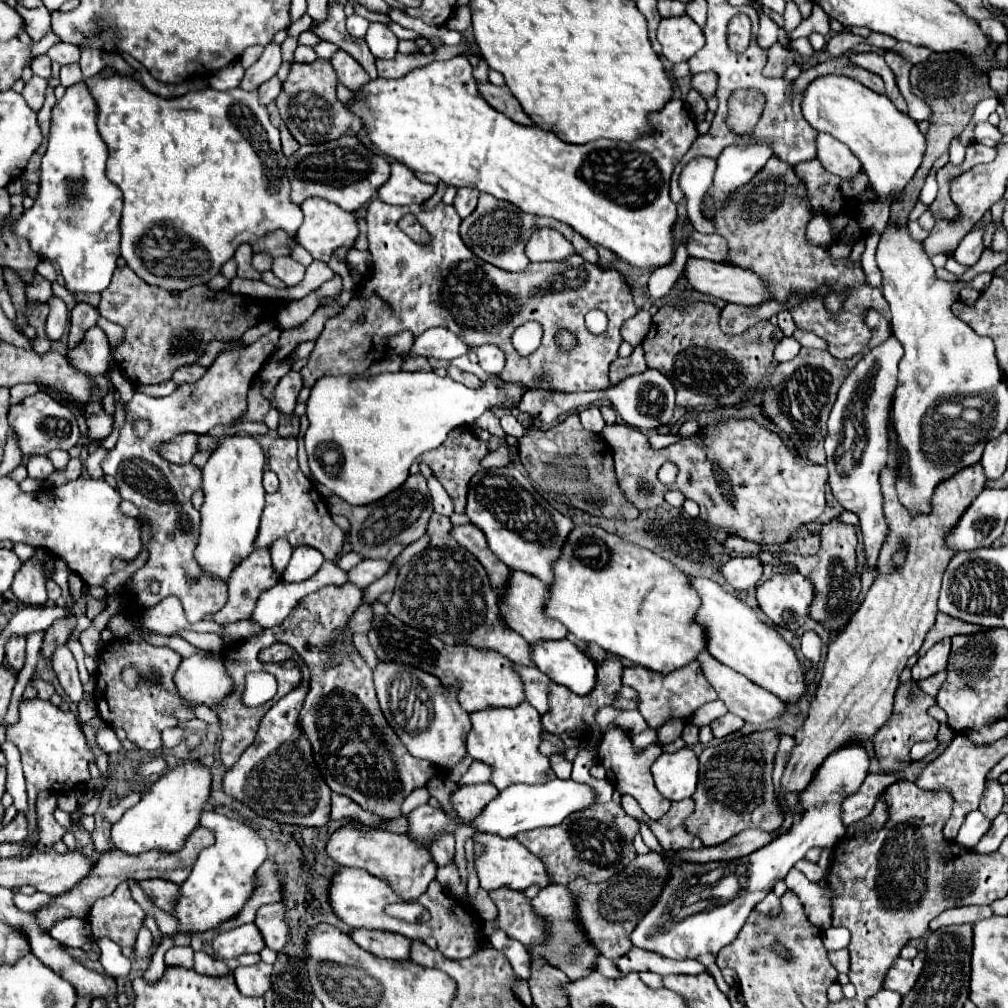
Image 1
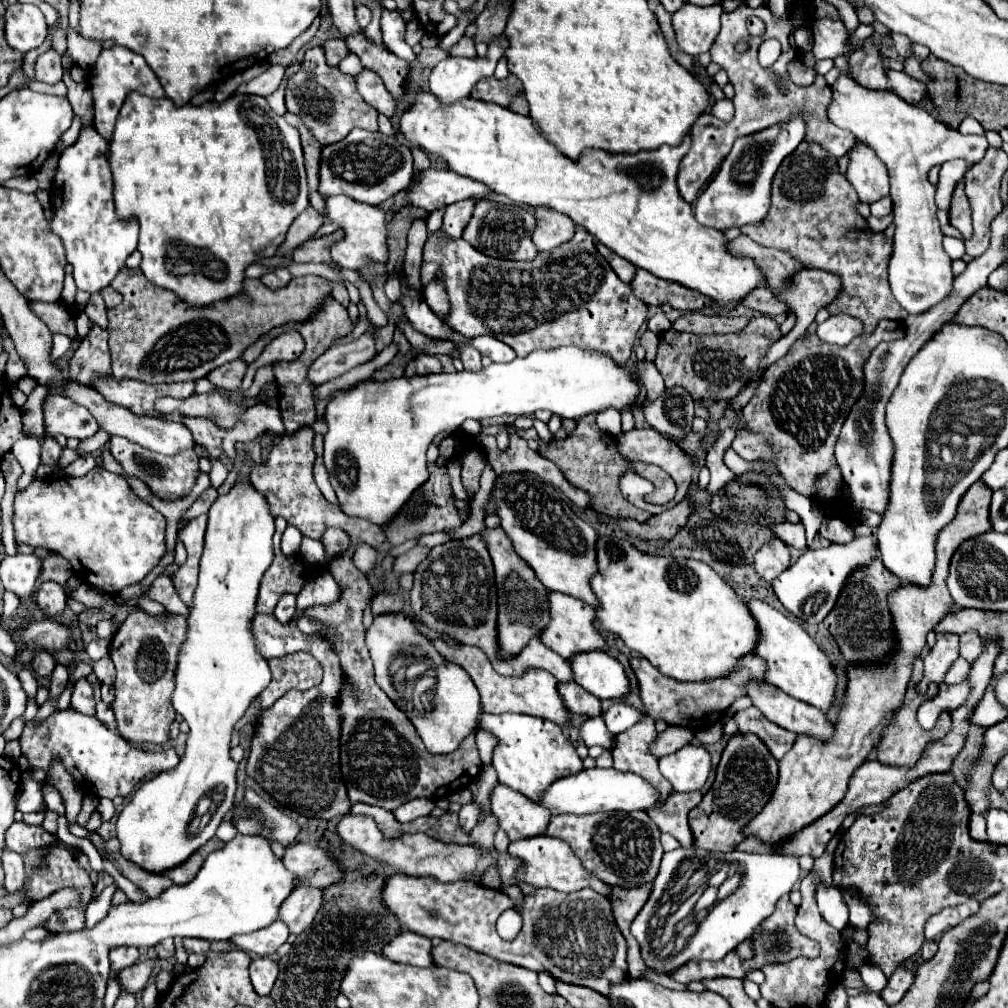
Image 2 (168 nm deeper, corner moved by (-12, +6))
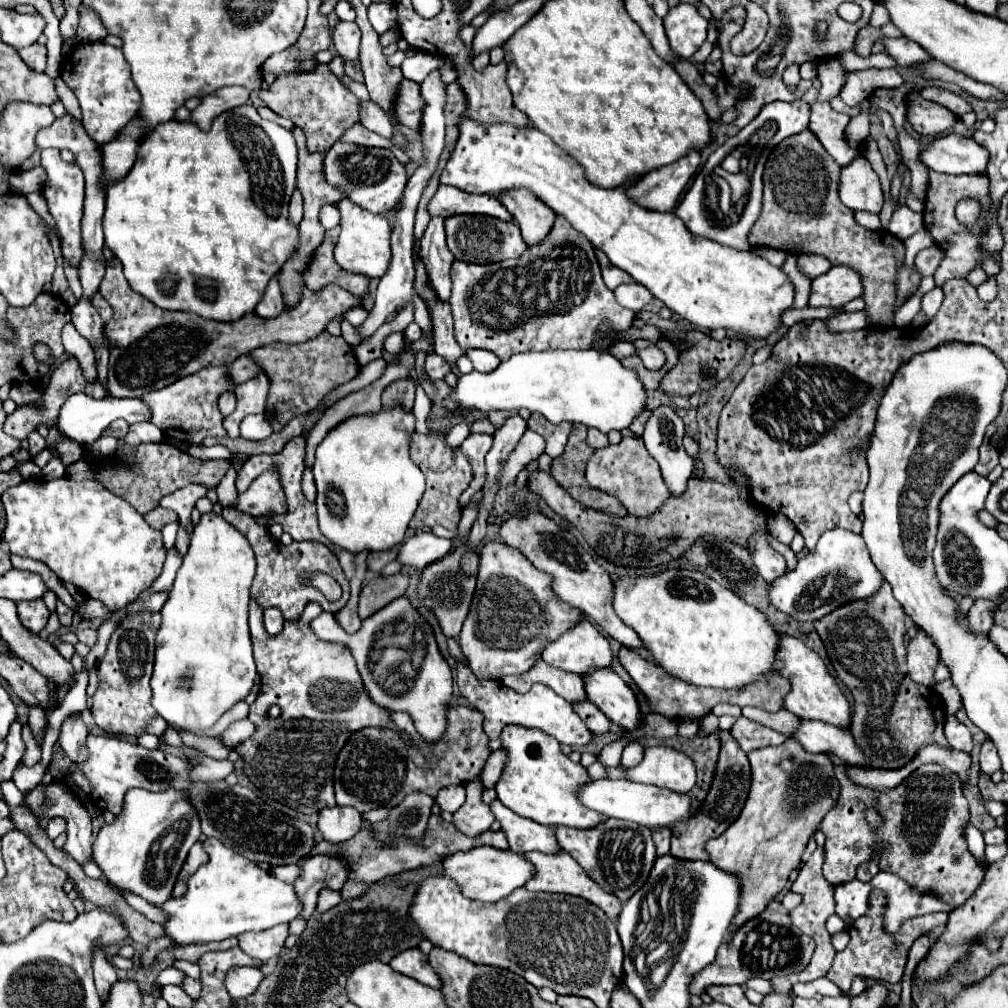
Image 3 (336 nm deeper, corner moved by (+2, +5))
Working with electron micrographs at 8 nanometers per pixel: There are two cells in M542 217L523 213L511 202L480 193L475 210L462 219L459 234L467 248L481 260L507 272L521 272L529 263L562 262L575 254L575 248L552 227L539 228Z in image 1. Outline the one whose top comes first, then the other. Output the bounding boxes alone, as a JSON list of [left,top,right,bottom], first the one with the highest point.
[[459,193,542,273],[524,227,575,263]]

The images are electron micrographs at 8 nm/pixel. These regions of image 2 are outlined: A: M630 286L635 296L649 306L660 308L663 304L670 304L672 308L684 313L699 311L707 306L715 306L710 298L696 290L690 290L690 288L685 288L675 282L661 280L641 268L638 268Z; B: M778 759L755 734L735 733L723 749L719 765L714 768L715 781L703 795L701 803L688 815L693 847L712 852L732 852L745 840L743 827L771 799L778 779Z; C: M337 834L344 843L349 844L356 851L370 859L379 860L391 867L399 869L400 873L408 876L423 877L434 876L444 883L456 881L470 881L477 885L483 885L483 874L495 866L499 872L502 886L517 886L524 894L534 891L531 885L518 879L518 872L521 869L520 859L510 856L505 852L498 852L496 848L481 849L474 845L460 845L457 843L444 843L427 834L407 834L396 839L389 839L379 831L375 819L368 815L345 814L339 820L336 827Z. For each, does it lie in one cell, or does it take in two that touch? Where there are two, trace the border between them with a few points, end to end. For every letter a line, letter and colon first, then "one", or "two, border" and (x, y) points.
A: one
B: one
C: one

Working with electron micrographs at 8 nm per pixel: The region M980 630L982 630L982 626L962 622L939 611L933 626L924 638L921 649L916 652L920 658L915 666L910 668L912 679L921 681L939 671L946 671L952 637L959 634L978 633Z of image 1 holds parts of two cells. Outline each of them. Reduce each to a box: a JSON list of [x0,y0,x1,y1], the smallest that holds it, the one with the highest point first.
[[916,611,982,657],[910,637,952,681]]

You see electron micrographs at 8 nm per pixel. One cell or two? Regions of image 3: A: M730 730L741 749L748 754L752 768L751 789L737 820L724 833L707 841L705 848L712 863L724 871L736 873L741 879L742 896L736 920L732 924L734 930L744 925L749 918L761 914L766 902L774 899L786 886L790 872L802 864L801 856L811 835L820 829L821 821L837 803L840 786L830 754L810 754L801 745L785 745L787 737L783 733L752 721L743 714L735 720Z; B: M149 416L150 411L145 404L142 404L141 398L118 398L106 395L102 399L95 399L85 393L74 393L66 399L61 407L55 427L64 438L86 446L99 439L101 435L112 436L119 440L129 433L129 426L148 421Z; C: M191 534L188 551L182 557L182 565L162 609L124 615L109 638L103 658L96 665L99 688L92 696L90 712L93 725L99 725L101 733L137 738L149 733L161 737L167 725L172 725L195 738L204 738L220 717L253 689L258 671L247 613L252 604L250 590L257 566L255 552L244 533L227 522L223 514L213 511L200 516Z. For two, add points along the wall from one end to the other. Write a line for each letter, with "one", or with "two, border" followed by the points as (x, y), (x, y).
A: two, border (783, 743), (757, 748), (748, 754)
B: two, border (130, 425), (123, 418), (117, 418), (102, 434)
C: two, border (160, 611), (149, 680), (150, 702), (169, 724)

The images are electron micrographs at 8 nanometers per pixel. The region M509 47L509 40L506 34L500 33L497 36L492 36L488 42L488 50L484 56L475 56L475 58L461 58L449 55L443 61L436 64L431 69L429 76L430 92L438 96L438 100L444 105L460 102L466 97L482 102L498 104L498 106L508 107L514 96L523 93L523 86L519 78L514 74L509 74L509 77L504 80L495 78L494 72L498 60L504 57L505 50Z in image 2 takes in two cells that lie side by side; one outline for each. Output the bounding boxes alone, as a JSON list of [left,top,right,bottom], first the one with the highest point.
[[429,33,509,105],[470,74,523,107]]

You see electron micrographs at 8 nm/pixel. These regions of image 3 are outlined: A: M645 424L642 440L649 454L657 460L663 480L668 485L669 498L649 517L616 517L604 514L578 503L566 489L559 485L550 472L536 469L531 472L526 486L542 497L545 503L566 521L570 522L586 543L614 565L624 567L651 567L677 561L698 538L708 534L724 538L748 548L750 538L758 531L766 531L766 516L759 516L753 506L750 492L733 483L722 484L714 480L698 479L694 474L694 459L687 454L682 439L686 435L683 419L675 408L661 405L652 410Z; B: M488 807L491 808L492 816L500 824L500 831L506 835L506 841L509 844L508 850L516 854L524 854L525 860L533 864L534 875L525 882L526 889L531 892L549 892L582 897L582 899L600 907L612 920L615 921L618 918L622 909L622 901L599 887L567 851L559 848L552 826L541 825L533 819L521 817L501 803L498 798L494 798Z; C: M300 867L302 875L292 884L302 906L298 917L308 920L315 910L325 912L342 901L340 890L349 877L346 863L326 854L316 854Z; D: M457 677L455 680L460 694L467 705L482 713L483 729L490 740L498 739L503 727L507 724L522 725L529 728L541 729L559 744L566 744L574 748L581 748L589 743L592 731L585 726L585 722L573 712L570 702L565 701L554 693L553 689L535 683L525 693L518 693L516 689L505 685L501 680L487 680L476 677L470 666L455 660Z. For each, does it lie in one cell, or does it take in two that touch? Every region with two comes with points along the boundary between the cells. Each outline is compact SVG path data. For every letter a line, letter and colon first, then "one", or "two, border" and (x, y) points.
A: two, border (694, 474), (686, 481), (681, 494), (670, 496)
B: two, border (560, 848), (549, 853), (533, 849), (524, 854)
C: two, border (339, 892), (323, 886), (317, 896), (316, 909)
D: one

